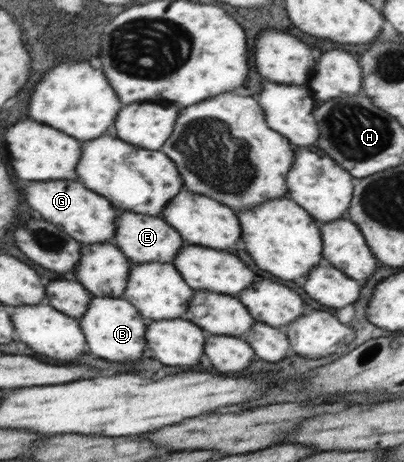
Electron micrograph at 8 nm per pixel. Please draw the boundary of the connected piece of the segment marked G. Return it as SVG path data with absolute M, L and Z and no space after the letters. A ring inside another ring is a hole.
M78 179L32 181L26 187L26 201L34 207L44 221L50 221L65 230L82 245L104 244L113 241L118 225L118 209L102 194L96 193Z

